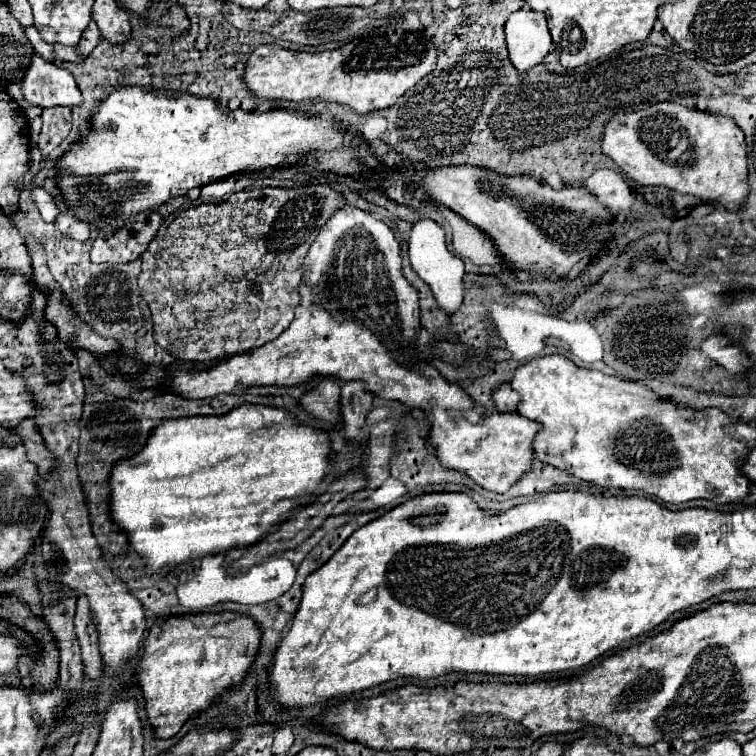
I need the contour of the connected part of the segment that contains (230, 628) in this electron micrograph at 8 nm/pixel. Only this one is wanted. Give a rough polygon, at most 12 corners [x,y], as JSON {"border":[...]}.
{"border":[[242,613],[158,617],[134,681],[158,739],[240,687]]}

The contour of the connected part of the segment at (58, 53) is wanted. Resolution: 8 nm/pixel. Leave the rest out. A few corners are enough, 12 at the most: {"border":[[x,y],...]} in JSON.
{"border":[[54,45],[54,57],[70,63],[80,63],[84,57],[76,47]]}

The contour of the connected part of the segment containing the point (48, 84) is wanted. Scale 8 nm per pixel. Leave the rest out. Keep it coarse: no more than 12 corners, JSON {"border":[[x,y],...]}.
{"border":[[32,57],[20,87],[24,101],[76,107],[72,73]]}

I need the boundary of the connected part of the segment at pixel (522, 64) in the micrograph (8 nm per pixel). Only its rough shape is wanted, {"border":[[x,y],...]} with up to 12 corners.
{"border":[[520,9],[506,21],[512,65],[544,61],[552,37],[544,13]]}

